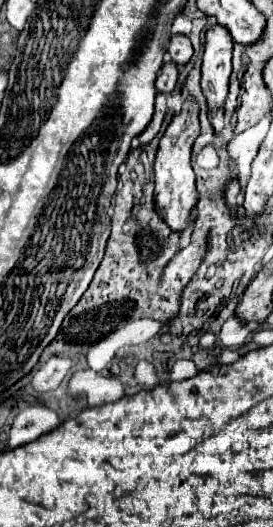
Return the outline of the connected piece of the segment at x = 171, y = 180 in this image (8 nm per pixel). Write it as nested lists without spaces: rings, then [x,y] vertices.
[[[187,98],[183,102],[183,110],[179,116],[175,116],[171,120],[171,124],[167,126],[161,142],[159,142],[159,150],[157,150],[157,158],[155,158],[155,208],[157,214],[167,222],[167,226],[173,232],[183,232],[187,228],[193,226],[195,222],[195,204],[199,200],[199,194],[195,190],[195,172],[191,168],[191,146],[195,142],[195,138],[199,136],[199,120],[197,120],[197,104],[195,100]]]

